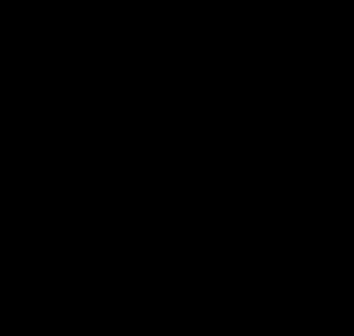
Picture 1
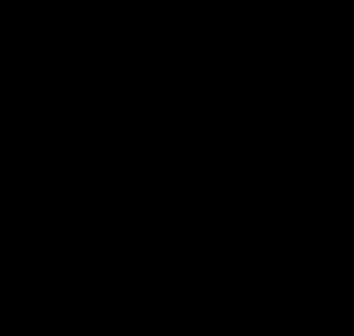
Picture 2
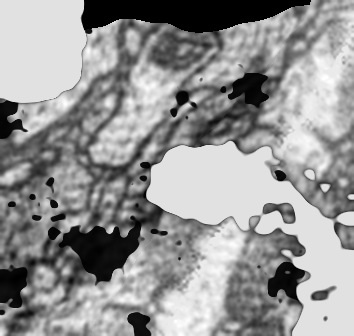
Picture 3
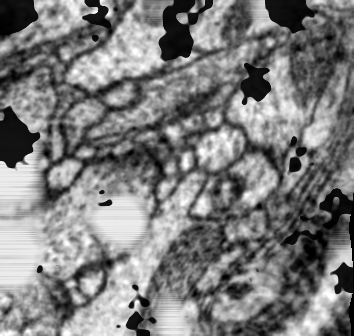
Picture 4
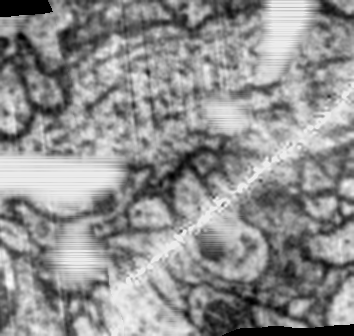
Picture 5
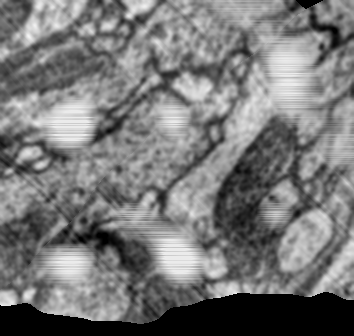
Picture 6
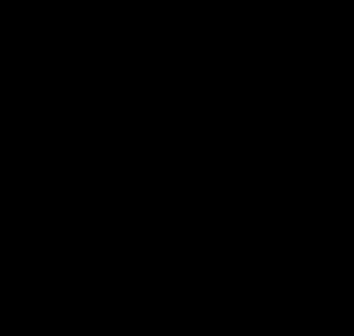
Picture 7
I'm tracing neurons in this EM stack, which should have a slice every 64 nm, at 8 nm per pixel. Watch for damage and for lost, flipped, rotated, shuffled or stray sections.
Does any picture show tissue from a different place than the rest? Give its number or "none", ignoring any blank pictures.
5

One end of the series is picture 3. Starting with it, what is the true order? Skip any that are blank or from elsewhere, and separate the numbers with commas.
3, 4, 6

